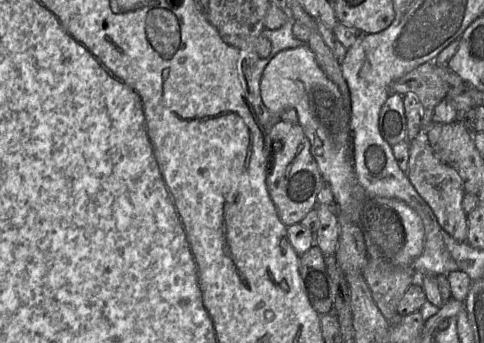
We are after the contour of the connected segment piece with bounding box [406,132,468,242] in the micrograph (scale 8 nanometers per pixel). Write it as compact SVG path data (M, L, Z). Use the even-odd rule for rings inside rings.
M419 132L416 139L409 142L410 155L407 177L411 184L429 205L441 228L458 242L467 241L468 220L463 209L463 181L456 170L443 163L433 152L429 143L423 140Z

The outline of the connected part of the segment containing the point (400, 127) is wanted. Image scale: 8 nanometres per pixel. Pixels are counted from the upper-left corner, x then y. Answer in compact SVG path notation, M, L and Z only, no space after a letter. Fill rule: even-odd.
M391 93L379 115L379 130L390 146L407 140L407 120L403 95Z

